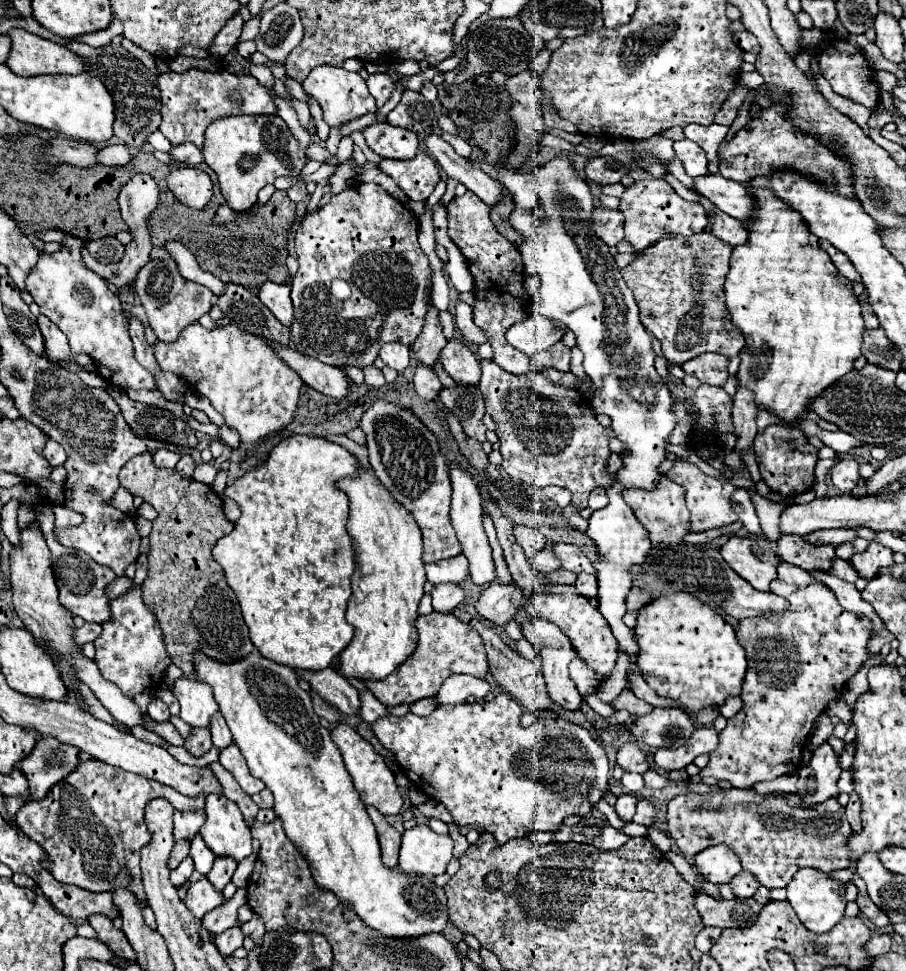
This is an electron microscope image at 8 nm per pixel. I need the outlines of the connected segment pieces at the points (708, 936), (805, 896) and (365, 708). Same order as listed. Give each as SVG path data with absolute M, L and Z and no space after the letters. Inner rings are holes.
M704 927L704 929L698 933L698 937L696 937L696 949L698 949L700 953L710 951L712 945L720 939L720 933L722 933L720 927Z
M798 869L798 873L788 883L786 891L788 891L788 901L794 905L798 919L812 933L826 933L844 917L846 887L838 879L832 879L828 873L822 873L818 869Z
M360 691L360 711L358 713L366 723L372 723L378 717L388 715L386 705L382 705L370 691Z

